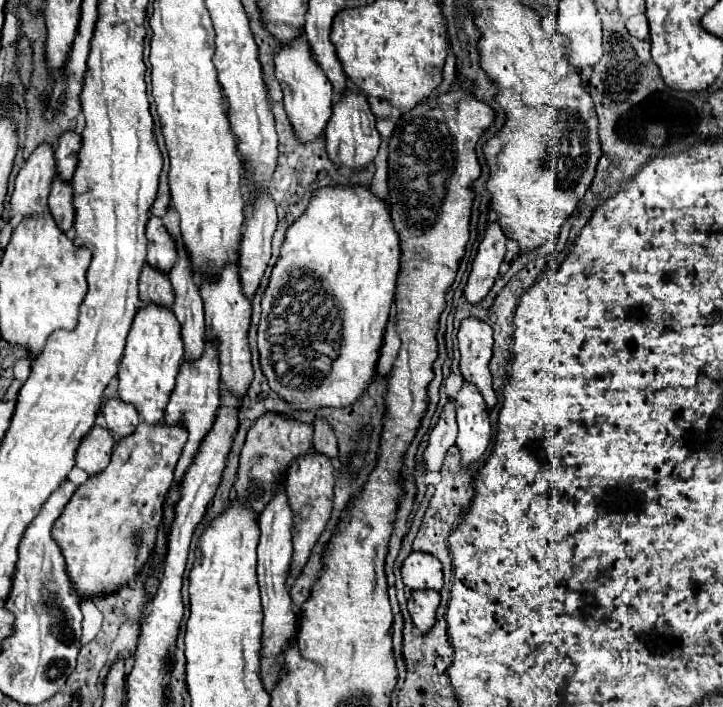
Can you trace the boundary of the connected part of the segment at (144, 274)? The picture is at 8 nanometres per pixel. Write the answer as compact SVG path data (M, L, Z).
M143 265L143 271L139 275L139 297L143 303L157 303L171 307L173 305L173 287L169 283L169 277L161 271L155 271L155 267Z

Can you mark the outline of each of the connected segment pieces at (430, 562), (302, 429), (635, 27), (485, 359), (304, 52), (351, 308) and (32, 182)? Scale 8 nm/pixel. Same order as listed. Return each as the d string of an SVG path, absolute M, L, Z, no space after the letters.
M413 551L401 565L403 583L409 589L435 589L443 587L443 571L441 563L435 555L427 555L425 551Z
M267 411L267 415L261 415L255 421L255 425L249 429L247 441L241 451L239 479L235 483L235 491L237 491L235 501L239 501L243 507L249 507L249 509L261 513L263 507L271 501L275 485L285 479L289 463L297 455L309 451L311 447L315 447L315 451L325 453L331 459L337 457L337 453L339 453L337 437L335 437L335 429L329 425L329 421L325 421L325 419L315 421L315 435L313 435L313 425L299 423L299 421L291 419L289 415L279 415L279 413L271 413L271 411Z
M633 15L631 19L627 19L627 29L637 39L649 39L649 23L645 15Z
M467 317L459 325L459 351L461 351L461 373L467 381L475 383L481 395L487 399L487 407L493 409L497 403L495 391L493 391L493 379L489 371L489 361L491 361L491 349L493 349L493 329L477 319L477 317Z
M305 33L299 39L295 39L295 43L289 43L287 47L279 47L275 55L275 75L281 81L285 111L299 139L311 141L319 137L331 117L333 87L327 75L323 75L323 67L315 63L315 57L311 57L311 47L307 47Z
M335 185L335 187L321 187L311 195L311 203L307 205L305 213L287 229L285 241L281 245L281 255L271 271L269 285L263 293L261 301L261 321L259 321L259 353L261 353L261 369L275 393L279 393L285 401L289 401L295 409L317 409L317 407L347 407L357 401L363 393L367 383L373 377L375 363L379 359L379 349L383 341L383 331L389 319L389 309L395 297L397 273L399 273L399 237L395 235L391 215L383 199L379 199L369 185Z
M41 143L21 167L11 195L11 219L47 211L47 197L55 179L55 151L51 143Z

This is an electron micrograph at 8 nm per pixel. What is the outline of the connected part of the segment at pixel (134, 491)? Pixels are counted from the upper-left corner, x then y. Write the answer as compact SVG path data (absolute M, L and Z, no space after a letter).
M145 419L139 421L131 437L127 435L127 439L119 439L117 443L105 427L93 427L85 435L75 461L91 477L77 487L53 527L53 539L63 551L67 573L79 595L93 597L115 591L131 583L147 563L155 547L155 535L163 519L163 503L185 441L187 431L175 431L173 425L165 423L147 425Z

